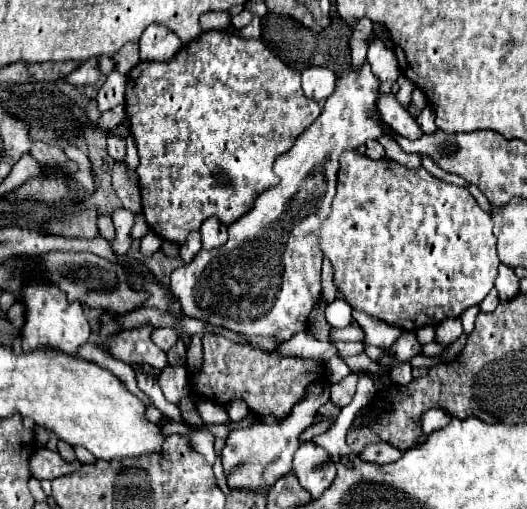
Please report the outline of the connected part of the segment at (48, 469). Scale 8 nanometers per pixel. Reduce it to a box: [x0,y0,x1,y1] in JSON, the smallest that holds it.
[29,448,81,482]

